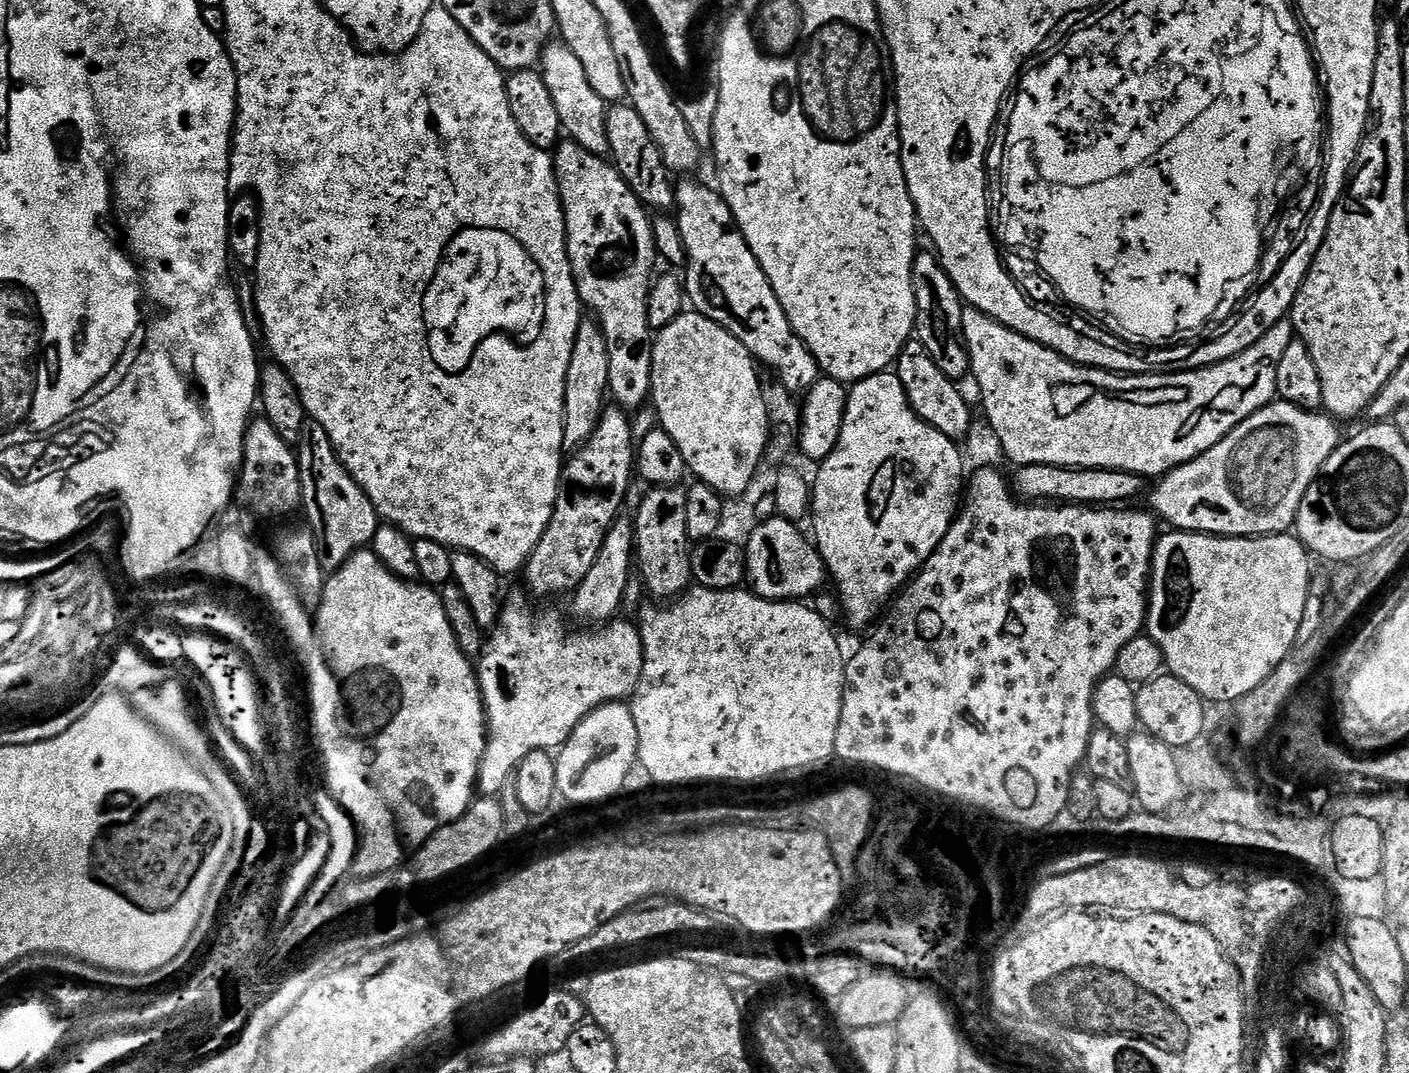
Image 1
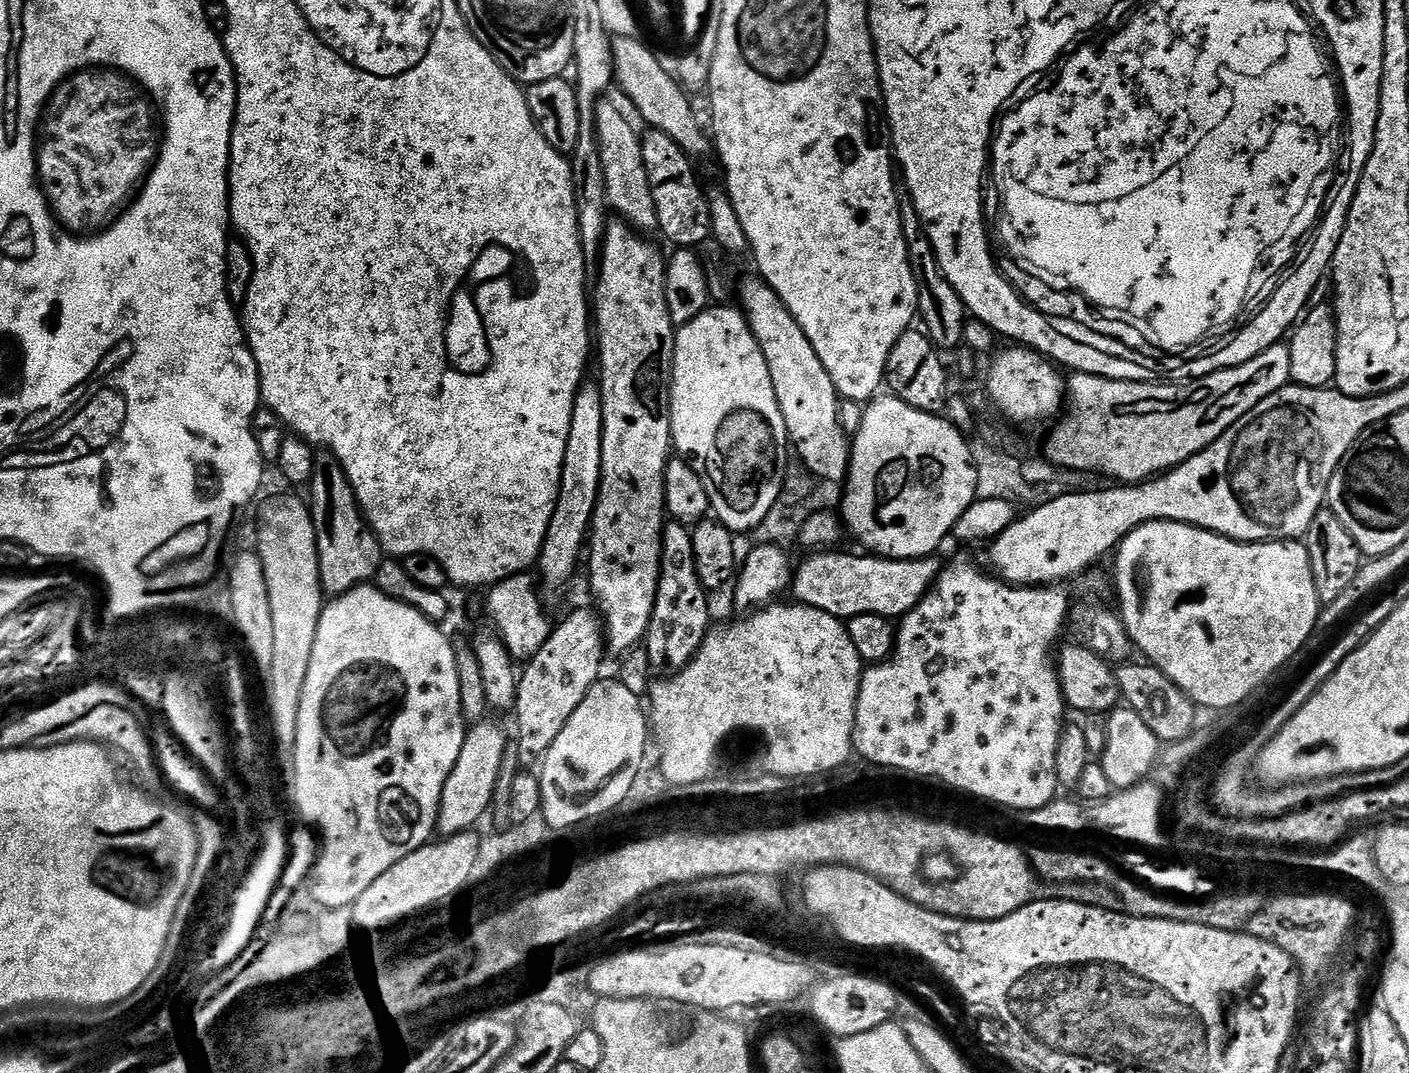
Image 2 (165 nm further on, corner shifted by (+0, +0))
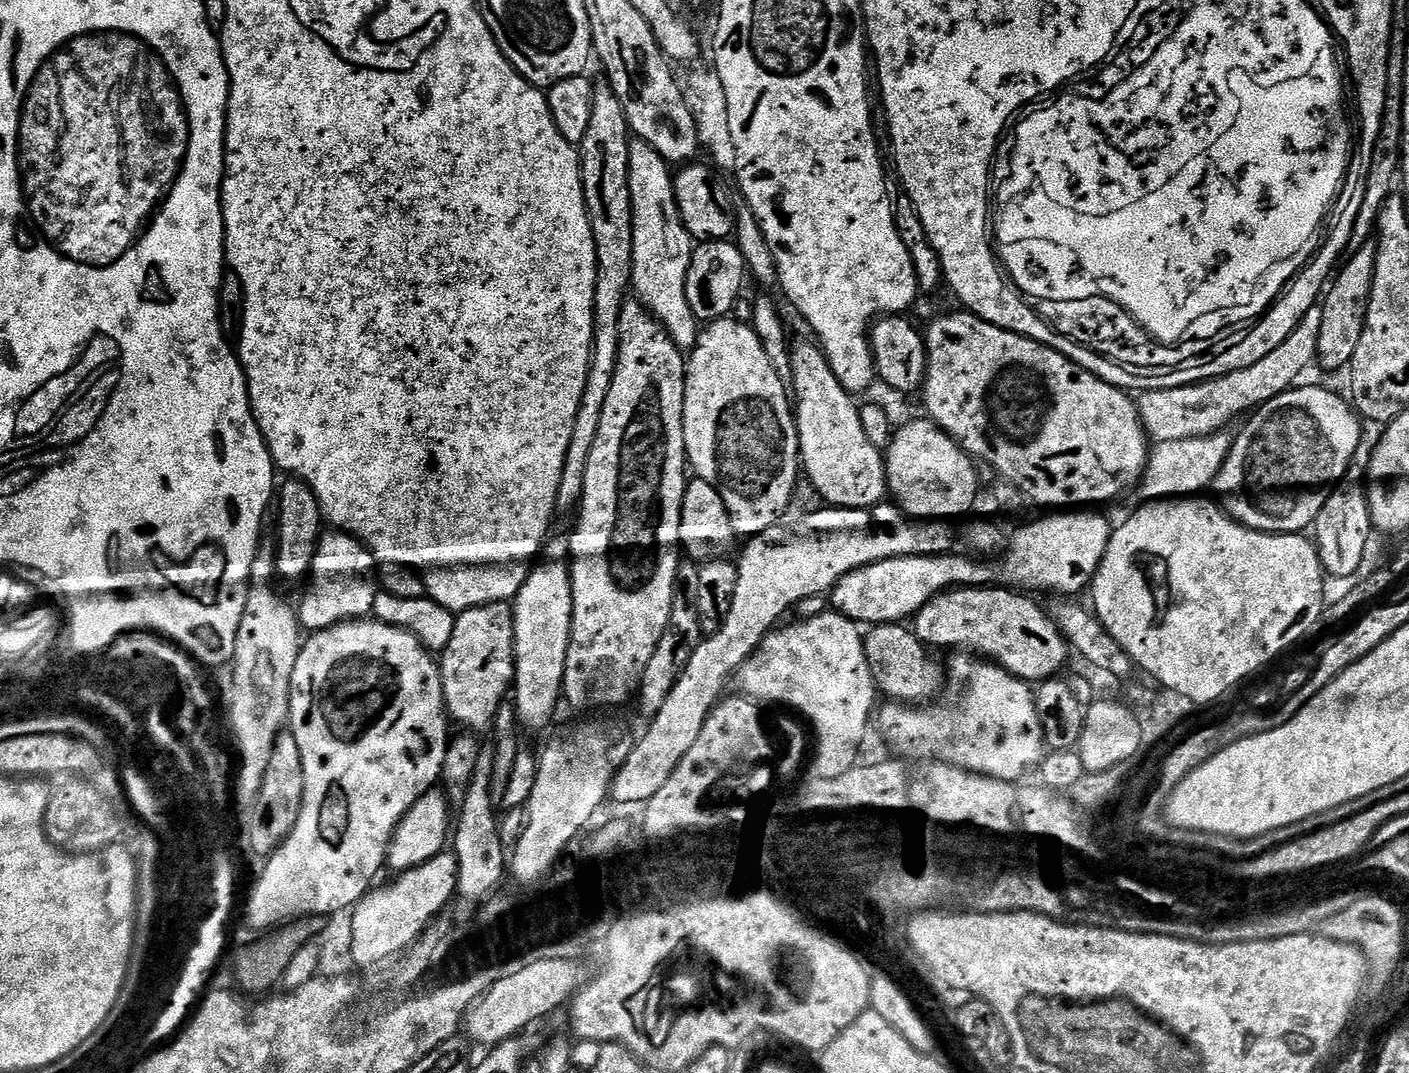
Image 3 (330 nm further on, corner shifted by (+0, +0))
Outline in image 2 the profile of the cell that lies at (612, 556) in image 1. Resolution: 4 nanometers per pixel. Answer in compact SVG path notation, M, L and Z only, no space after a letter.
M580 608L570 613L561 624L557 623L542 650L538 650L519 673L514 745L518 748L521 765L535 765L548 753L554 738L562 734L562 726L566 726L570 714L582 706L588 691L601 679L600 663L606 657L606 641L599 615L589 608Z

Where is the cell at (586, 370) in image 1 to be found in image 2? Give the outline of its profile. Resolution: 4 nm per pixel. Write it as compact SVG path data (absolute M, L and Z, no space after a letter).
M585 382L581 384L579 392L576 393L574 402L574 414L570 418L570 438L566 438L566 458L562 462L562 482L558 502L554 506L554 514L550 518L550 526L546 530L544 545L540 548L538 569L539 579L544 579L543 587L560 588L576 572L576 563L581 563L582 553L586 548L586 537L592 527L592 515L596 509L596 499L600 493L600 479L602 474L602 398L600 389L595 383Z

